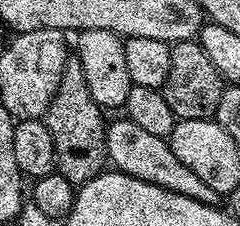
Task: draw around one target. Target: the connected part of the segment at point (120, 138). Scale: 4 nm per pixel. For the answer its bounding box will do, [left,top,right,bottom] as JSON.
[107,116,221,204]

